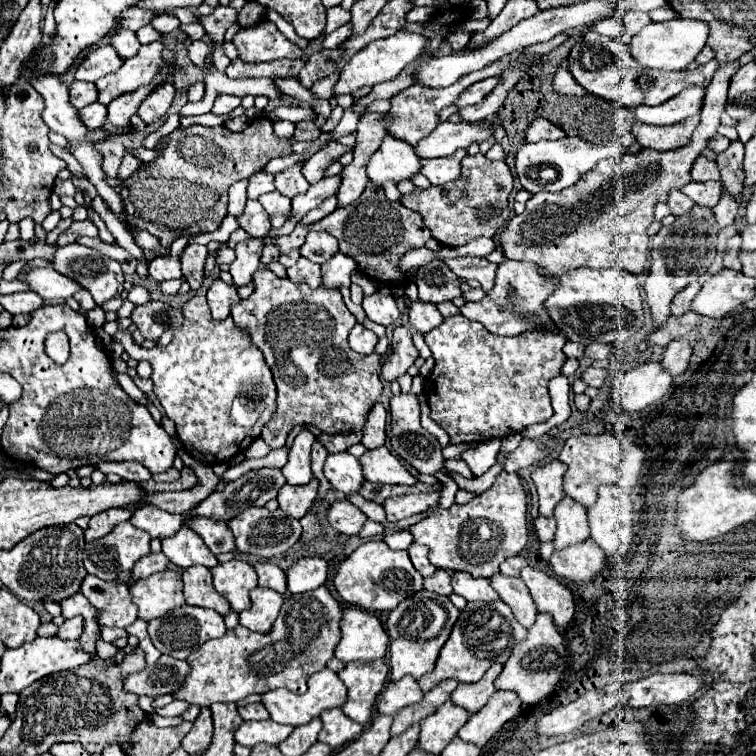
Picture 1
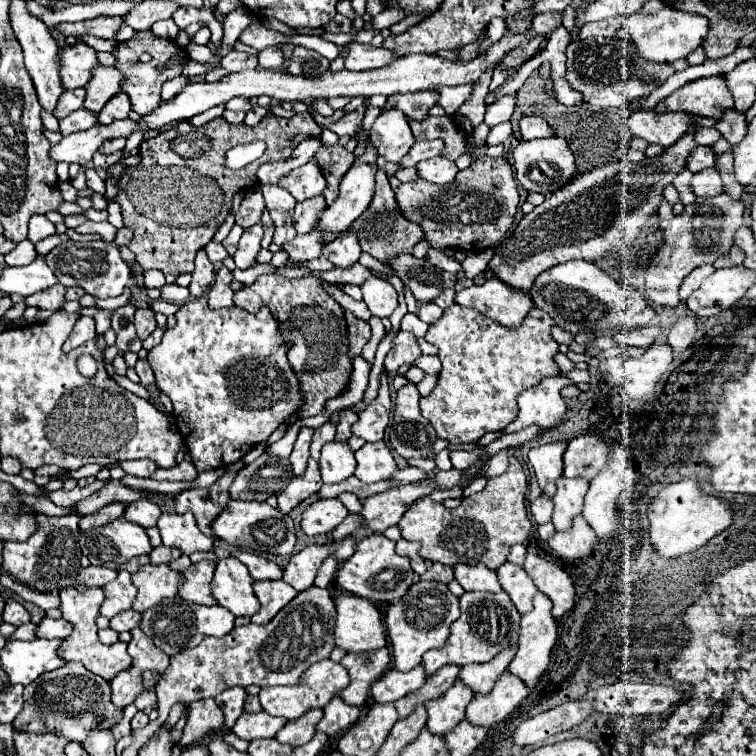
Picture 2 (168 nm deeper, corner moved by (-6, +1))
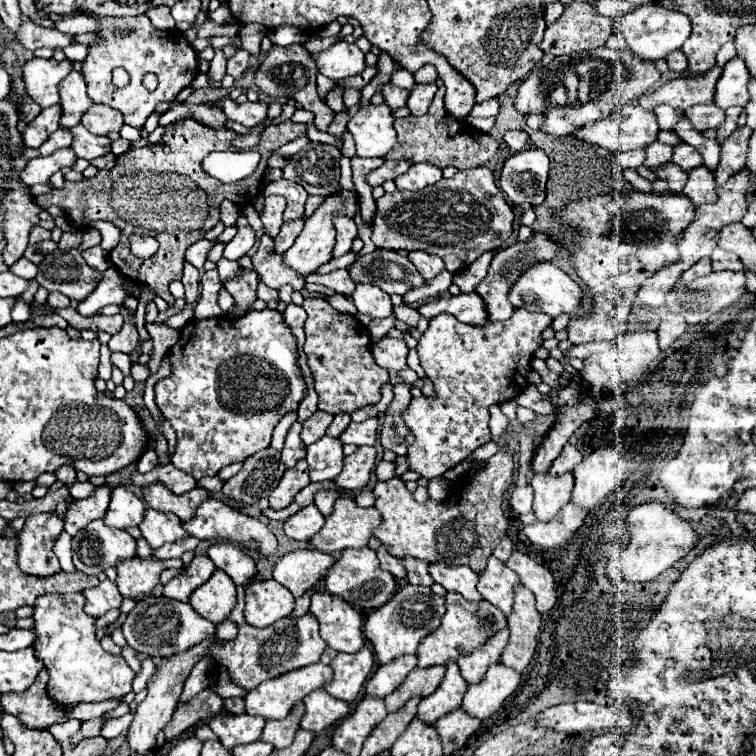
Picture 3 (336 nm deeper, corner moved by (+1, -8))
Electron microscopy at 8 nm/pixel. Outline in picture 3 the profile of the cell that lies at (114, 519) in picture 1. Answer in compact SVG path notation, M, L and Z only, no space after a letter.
M102 484L96 488L96 492L88 498L74 498L72 504L68 504L68 512L64 518L64 530L74 536L78 530L84 528L84 524L104 518L104 512L108 510L110 502L110 488L108 484Z

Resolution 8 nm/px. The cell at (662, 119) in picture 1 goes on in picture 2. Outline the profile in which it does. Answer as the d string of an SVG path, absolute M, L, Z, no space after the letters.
M703 77L683 85L681 89L665 97L655 107L655 111L679 111L719 119L723 111L734 108L733 103L723 77Z

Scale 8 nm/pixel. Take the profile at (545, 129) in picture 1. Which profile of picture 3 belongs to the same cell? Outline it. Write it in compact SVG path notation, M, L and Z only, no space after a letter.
M508 130L502 140L508 144L508 148L522 150L524 144L526 144L526 140L528 140L528 134L524 130Z

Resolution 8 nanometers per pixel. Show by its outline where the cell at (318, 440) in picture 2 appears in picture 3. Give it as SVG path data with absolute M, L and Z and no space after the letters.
M316 410L302 426L302 440L304 440L304 444L312 444L312 442L316 442L316 440L320 440L324 434L326 434L326 428L330 426L330 422L332 422L332 414L328 414L328 412L322 412L322 410Z

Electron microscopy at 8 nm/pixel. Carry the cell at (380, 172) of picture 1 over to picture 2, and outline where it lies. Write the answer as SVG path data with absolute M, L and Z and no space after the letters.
M389 109L381 111L377 121L371 127L371 143L375 143L377 151L385 161L399 163L415 143L411 135L409 121L403 113Z

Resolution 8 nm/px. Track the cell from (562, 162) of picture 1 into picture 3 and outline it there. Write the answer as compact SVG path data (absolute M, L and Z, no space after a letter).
M530 148L506 158L500 172L500 188L514 204L538 206L546 196L550 160L542 150Z

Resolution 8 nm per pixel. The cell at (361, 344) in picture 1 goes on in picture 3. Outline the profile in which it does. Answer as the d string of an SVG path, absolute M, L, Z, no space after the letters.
M324 298L304 300L302 308L308 314L304 322L304 354L308 358L308 368L312 372L314 390L318 394L318 408L332 414L352 414L362 406L376 404L382 396L380 390L386 382L386 370L372 360L372 342L366 326L360 324L354 316L338 312Z

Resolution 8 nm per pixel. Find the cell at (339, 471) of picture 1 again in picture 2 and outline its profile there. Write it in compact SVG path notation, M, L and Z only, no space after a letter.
M331 441L331 443L327 443L327 447L321 449L319 467L321 467L323 483L327 483L327 485L341 483L355 473L353 451L349 449L347 443Z

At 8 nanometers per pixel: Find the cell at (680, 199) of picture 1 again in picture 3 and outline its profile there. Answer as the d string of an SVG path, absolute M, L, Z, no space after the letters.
M666 162L666 164L660 164L658 168L652 168L652 172L656 172L658 178L666 180L668 186L670 186L670 190L682 192L682 188L686 184L686 172L680 166L676 166L672 162Z

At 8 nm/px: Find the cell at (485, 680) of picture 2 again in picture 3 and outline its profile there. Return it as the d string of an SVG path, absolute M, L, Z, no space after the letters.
M508 626L500 632L494 632L492 640L488 640L488 644L482 644L480 648L472 650L468 656L462 656L458 660L458 666L460 666L460 672L462 672L462 678L468 682L468 684L476 684L488 670L490 664L494 664L496 660L500 660L502 656L502 648L504 644L508 642L508 636L510 636L510 630Z

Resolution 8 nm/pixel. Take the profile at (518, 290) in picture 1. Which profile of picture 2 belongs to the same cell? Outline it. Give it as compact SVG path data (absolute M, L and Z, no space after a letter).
M487 279L485 285L463 289L455 295L455 301L463 307L471 307L487 315L489 319L501 323L503 327L517 329L523 319L535 307L529 291L519 291L501 279Z

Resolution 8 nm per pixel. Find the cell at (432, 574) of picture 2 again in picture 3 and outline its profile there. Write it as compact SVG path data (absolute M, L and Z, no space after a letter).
M406 556L406 558L402 560L402 564L404 564L406 572L408 572L406 580L408 580L410 584L432 586L432 578L430 578L430 574L428 574L428 564L424 564L422 560L416 560L416 558L412 558L412 556Z

